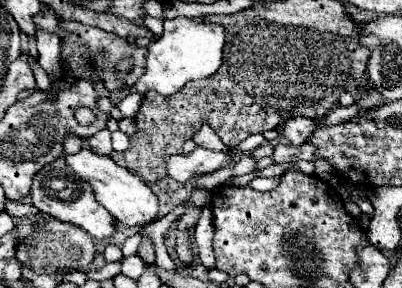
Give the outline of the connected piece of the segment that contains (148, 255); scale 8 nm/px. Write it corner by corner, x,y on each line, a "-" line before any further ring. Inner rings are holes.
142,235
142,243
140,243
140,247
138,247
138,255
140,255
146,263
154,263
154,261
156,261
154,243
152,243
146,235

